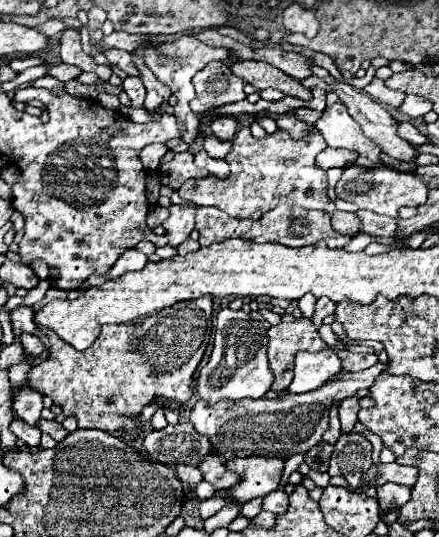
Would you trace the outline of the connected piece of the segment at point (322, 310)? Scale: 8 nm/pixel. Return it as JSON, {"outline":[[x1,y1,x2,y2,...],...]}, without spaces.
{"outline":[[319,299,319,301,317,301,315,315,313,315,313,323,315,323,317,327,321,327,321,325,323,325,323,319,329,317,329,315,333,315,333,313,335,313,335,303,333,303,331,299]]}

